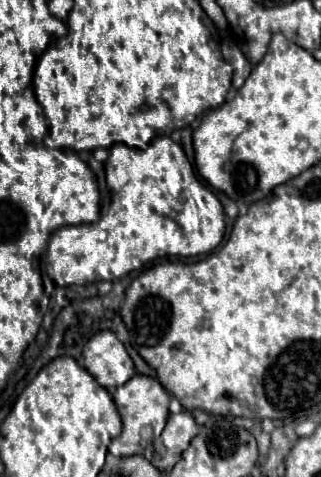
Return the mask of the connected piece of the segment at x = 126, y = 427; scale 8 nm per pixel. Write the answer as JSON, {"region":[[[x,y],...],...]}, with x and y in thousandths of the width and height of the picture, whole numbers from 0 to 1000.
{"region":[[[421,782],[408,790],[408,799],[396,799],[389,807],[364,811],[352,841],[371,857],[377,883],[383,883],[383,904],[371,916],[358,916],[340,933],[340,950],[383,958],[383,954],[427,954],[445,950],[445,941],[483,920],[495,916],[495,908],[508,904],[520,874],[526,874],[526,824],[508,816],[508,807],[477,795],[477,790],[452,790]]]}

